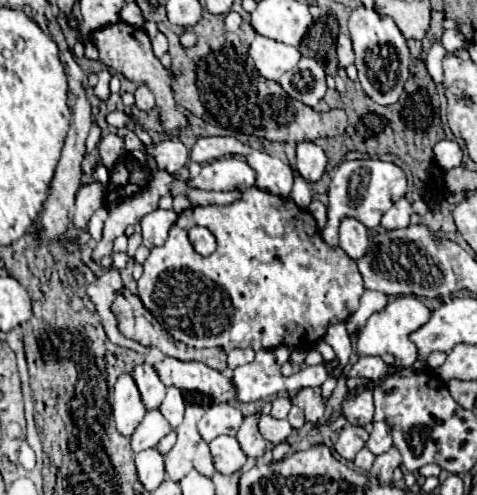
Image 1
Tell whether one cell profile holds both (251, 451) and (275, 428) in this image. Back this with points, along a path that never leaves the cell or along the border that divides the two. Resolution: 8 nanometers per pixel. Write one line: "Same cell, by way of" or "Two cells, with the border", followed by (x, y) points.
Two cells, with the border (267, 442), (264, 439), (264, 437), (262, 437), (262, 434), (259, 432), (258, 423), (259, 418), (261, 416), (269, 414)

